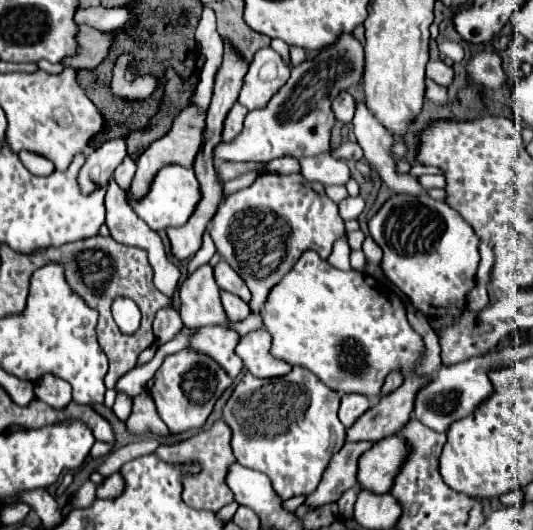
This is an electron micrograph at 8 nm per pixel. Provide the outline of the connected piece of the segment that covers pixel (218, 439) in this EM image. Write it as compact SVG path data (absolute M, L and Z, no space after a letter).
M217 419L211 429L201 431L197 435L191 435L189 439L183 439L183 441L173 443L173 445L161 445L155 453L163 461L169 461L169 463L185 463L185 461L193 461L193 459L201 463L201 473L189 475L183 481L181 497L189 507L219 511L223 505L233 501L233 495L225 483L225 477L227 477L227 467L231 467L231 463L237 463L237 459L231 451L231 427L227 427L227 423L223 423L223 419Z

